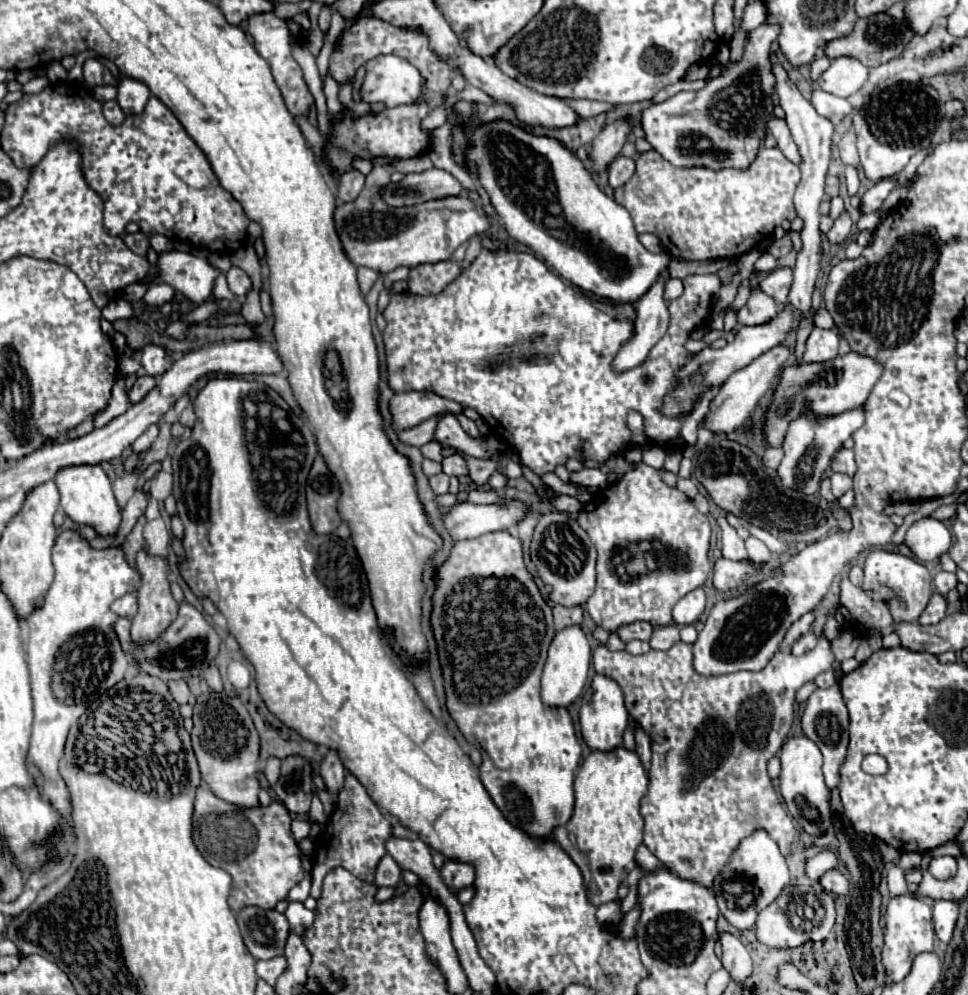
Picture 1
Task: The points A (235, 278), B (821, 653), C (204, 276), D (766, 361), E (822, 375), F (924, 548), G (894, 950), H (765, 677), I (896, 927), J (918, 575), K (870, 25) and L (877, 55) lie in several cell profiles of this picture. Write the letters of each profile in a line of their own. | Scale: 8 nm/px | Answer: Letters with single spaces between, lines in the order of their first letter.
A
B H
C
D
E
F
G I
J
K L

